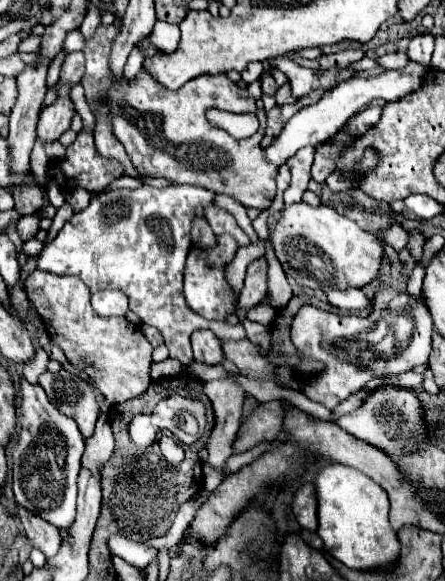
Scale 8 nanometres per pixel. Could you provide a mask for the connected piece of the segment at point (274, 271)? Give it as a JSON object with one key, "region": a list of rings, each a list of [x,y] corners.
{"region":[[[266,241],[266,261],[268,261],[268,301],[274,303],[276,309],[286,307],[286,303],[292,297],[292,289],[286,281],[282,265],[276,261],[276,255],[272,251],[272,245]]]}

